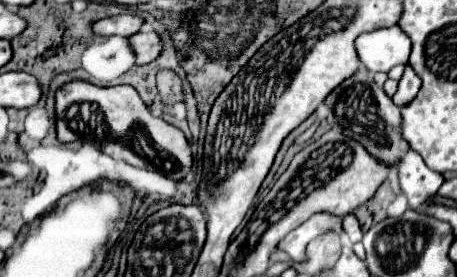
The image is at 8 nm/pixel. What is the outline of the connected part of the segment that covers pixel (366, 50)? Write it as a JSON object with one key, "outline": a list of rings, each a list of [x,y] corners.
{"outline":[[[400,25],[374,29],[356,39],[356,53],[370,71],[388,73],[394,65],[406,65],[412,41]]]}

